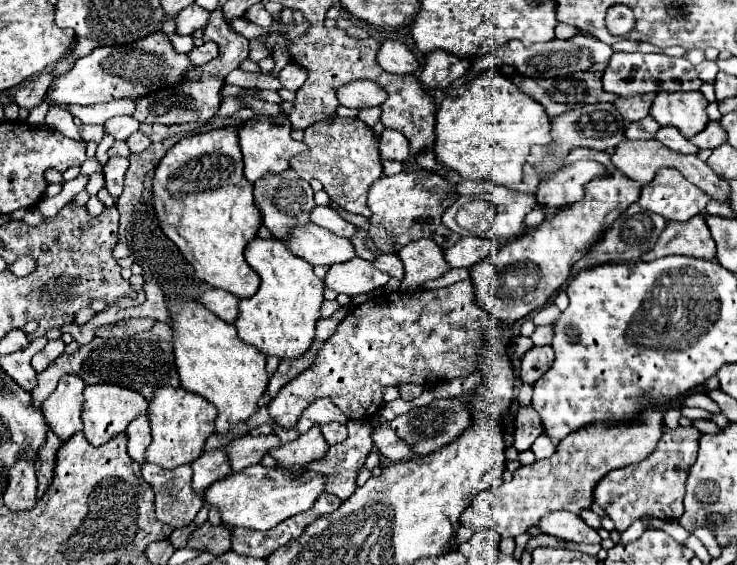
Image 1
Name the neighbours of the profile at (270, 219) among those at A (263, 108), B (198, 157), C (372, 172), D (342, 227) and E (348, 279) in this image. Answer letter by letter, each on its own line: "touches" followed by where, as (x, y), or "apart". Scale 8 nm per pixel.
A: touches (272, 174)
B: touches (256, 205)
C: touches (298, 175)
D: touches (309, 215)
E: apart

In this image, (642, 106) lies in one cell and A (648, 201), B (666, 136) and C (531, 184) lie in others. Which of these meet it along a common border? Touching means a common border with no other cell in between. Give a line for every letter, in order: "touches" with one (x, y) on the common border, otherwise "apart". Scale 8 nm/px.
A: apart
B: apart
C: apart

